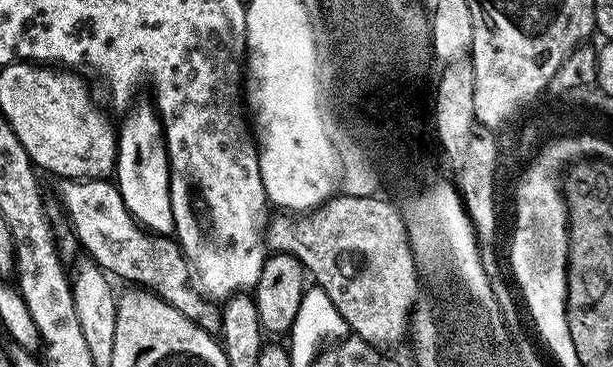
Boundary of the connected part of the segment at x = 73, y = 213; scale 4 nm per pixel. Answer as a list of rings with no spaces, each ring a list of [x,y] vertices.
[[[85,178],[85,179],[62,179],[59,183],[59,196],[65,204],[67,216],[71,222],[70,229],[76,237],[80,247],[86,249],[86,255],[98,264],[108,275],[116,279],[124,278],[127,284],[138,284],[146,288],[152,294],[166,300],[174,310],[180,312],[187,318],[191,318],[202,330],[212,332],[220,329],[220,311],[214,301],[203,297],[195,288],[191,276],[191,269],[187,266],[187,260],[176,239],[168,235],[152,234],[144,230],[125,207],[124,198],[121,196],[119,187],[109,178]]]

